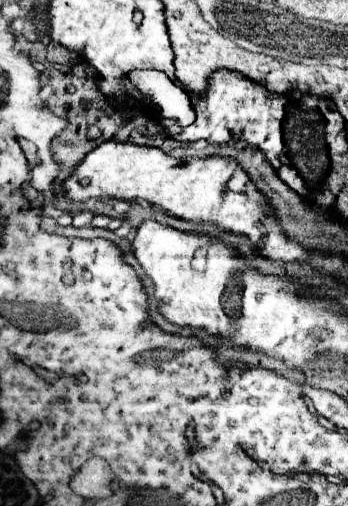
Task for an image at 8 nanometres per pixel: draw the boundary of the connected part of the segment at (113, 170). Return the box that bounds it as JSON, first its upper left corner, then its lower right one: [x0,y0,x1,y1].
[64,140,318,260]

